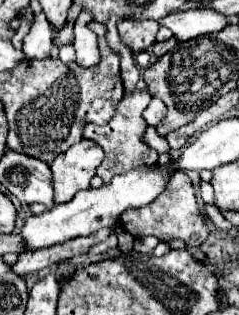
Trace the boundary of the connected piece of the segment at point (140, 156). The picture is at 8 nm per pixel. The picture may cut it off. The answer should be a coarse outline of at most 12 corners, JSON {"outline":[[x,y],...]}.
{"outline":[[147,89],[125,95],[107,125],[87,123],[83,137],[105,151],[103,183],[139,165],[157,151],[141,141]]}

